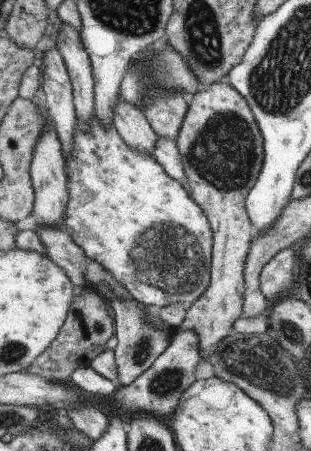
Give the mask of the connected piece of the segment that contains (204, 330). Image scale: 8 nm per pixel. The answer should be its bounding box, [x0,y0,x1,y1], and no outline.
[177,83,262,360]

